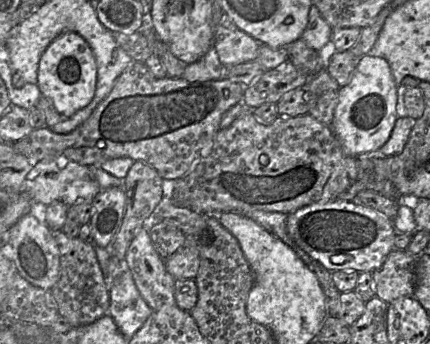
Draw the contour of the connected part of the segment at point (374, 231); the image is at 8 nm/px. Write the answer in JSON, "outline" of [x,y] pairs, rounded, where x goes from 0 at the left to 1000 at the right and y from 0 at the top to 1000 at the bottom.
{"outline":[[[800,581],[730,590],[670,622],[667,674],[698,724],[767,791],[830,788],[835,794],[865,794],[891,770],[900,744],[919,727],[923,680],[912,637],[860,602]]]}

